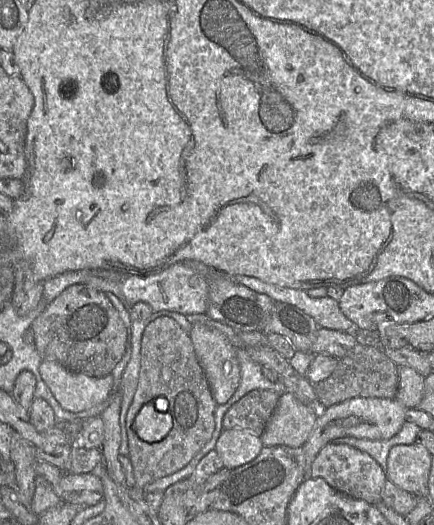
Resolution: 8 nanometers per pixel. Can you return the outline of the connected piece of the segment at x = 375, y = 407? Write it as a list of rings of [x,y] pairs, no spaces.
[[[356,397],[321,408],[313,429],[302,446],[305,456],[305,478],[309,477],[310,468],[318,452],[327,443],[339,437],[356,437],[370,440],[385,440],[396,435],[405,423],[407,408],[395,399]]]

